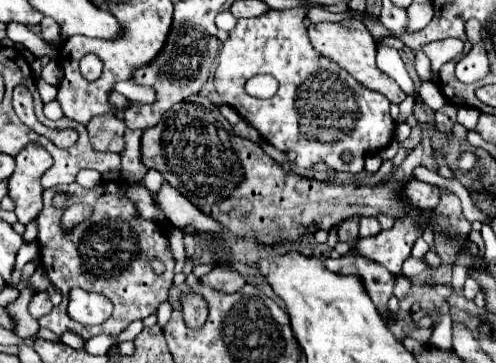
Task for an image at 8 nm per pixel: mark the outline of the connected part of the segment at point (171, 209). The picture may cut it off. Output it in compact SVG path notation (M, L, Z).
M162 183L160 191L156 193L154 203L166 215L166 219L178 229L184 229L190 225L204 233L220 233L222 231L222 227L216 225L216 221L210 221L210 217L206 217L198 207L194 207L184 195L176 193L176 189L168 183Z

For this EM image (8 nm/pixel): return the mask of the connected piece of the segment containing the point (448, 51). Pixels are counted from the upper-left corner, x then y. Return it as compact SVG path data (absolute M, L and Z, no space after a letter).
M447 38L424 45L422 50L430 60L434 84L438 84L441 67L460 54L463 48L463 42L455 38Z

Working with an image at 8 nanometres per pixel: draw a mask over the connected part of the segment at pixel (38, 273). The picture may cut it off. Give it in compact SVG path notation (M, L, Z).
M38 267L32 276L21 284L21 288L15 289L18 289L20 292L28 284L34 285L38 292L43 292L47 291L48 287L51 285L51 282L44 268Z

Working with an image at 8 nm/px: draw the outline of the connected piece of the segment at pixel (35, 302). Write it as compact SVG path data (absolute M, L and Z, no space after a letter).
M36 293L36 295L32 297L32 301L30 301L28 311L30 311L30 315L32 315L32 317L40 319L40 317L48 315L48 313L52 311L52 307L54 307L54 305L52 305L52 301L50 301L48 293Z

